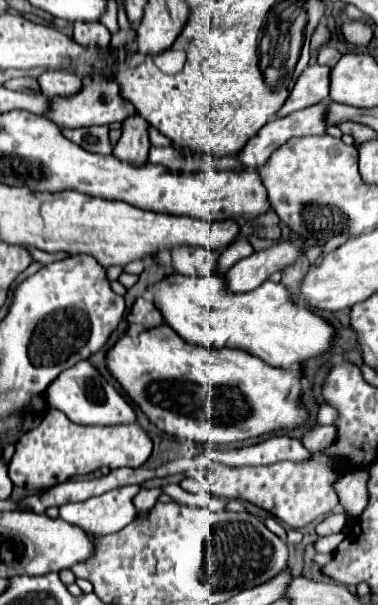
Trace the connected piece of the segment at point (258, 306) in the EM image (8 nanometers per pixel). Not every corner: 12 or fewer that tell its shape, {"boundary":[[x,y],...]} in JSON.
{"boundary":[[219,275],[151,287],[163,321],[271,367],[329,351],[333,327],[281,283]]}

